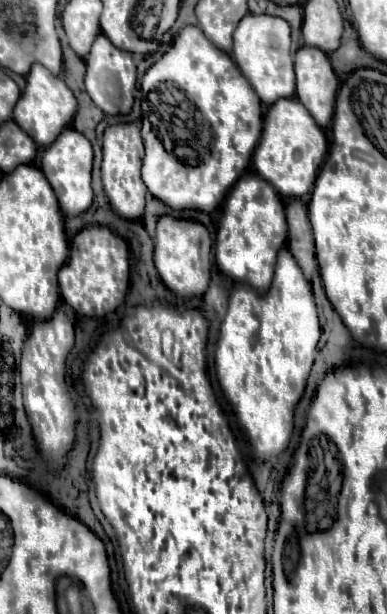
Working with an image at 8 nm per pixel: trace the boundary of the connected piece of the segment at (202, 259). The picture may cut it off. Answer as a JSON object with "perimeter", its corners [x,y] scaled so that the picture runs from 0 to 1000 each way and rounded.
{"perimeter":[[[416,353],[401,386],[401,435],[437,474],[463,484],[514,484],[535,474],[545,454],[545,389],[540,376],[509,360],[457,360]]]}

